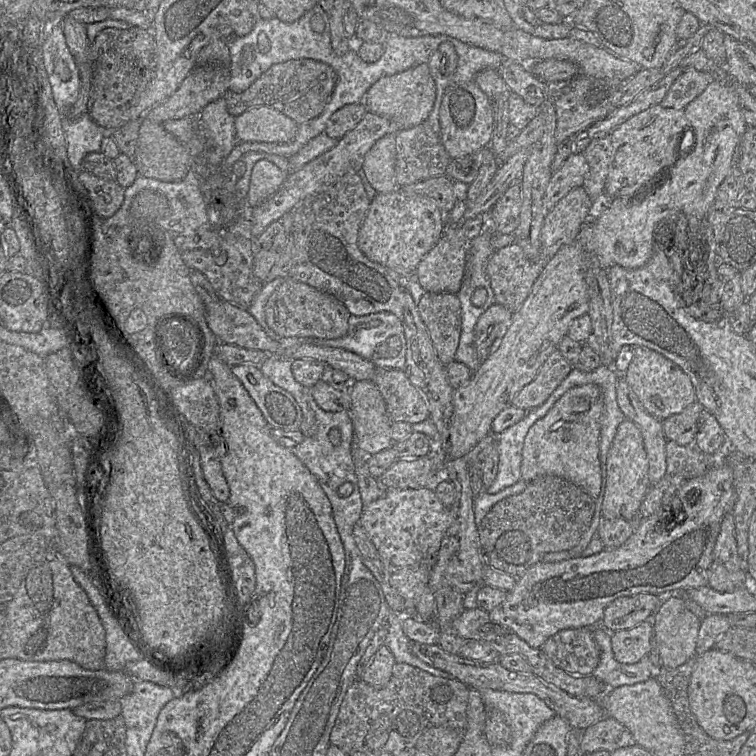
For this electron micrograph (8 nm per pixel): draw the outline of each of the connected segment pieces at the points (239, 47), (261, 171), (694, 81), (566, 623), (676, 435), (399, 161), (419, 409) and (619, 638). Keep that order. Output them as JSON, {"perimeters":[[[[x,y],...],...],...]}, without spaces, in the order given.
{"perimeters":[[[[319,2],[292,23],[283,22],[275,16],[270,19],[259,18],[250,33],[228,41],[228,47],[231,57],[229,65],[229,90],[235,93],[245,91],[274,64],[308,58],[326,63],[335,68],[332,63],[339,63],[336,58],[340,58],[340,56],[336,55],[332,49],[329,19]]],[[[260,160],[252,170],[249,191],[247,195],[248,207],[255,207],[271,197],[282,186],[286,174],[268,160]]],[[[696,70],[684,71],[671,85],[659,105],[663,108],[684,110],[713,81],[711,73]]],[[[726,462],[713,463],[704,475],[684,480],[672,499],[683,488],[689,488],[695,494],[686,497],[678,505],[671,505],[670,501],[648,517],[641,518],[639,510],[632,535],[620,547],[559,562],[541,560],[531,566],[522,576],[516,578],[514,588],[506,592],[505,600],[488,613],[489,618],[512,631],[530,647],[539,649],[549,637],[561,630],[600,624],[606,607],[620,597],[631,597],[640,593],[666,597],[686,589],[707,586],[721,521],[725,514],[732,512],[736,500],[732,469]]],[[[695,401],[682,412],[663,420],[663,432],[666,439],[682,446],[693,445],[703,409],[702,405]]],[[[428,118],[412,128],[398,131],[395,145],[398,187],[446,174],[451,158],[442,143],[441,135],[434,132]]],[[[378,369],[372,382],[380,390],[392,422],[414,425],[430,419],[424,395],[411,383],[405,371]]],[[[646,620],[637,626],[611,634],[611,647],[616,661],[621,664],[635,664],[649,655],[654,638],[654,626]]]]}

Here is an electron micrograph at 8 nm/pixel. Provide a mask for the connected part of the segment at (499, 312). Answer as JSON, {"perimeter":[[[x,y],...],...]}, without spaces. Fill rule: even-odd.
{"perimeter":[[[500,304],[492,305],[480,316],[474,329],[474,344],[481,362],[499,349],[512,318],[513,313]]]}

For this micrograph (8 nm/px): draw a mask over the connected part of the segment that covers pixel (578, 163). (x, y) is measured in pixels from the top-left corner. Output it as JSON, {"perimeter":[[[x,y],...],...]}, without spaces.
{"perimeter":[[[573,154],[567,158],[561,168],[553,173],[546,188],[543,203],[547,213],[571,190],[583,187],[588,170],[583,154]]]}

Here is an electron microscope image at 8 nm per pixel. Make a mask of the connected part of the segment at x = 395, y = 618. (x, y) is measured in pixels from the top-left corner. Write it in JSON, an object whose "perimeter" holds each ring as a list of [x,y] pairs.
{"perimeter":[[[390,610],[384,626],[387,630],[387,636],[384,642],[394,655],[396,663],[405,663],[426,671],[434,676],[453,679],[452,676],[438,668],[428,665],[420,660],[411,652],[411,643],[419,643],[411,641],[403,632],[402,615]]]}

